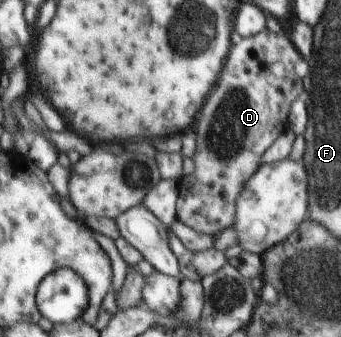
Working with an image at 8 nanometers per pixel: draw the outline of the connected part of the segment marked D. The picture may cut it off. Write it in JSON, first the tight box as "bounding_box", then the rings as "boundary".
{"bounding_box":[175,30,302,237],"boundary":[[[263,30],[248,38],[237,38],[228,54],[217,87],[210,91],[206,107],[196,129],[196,151],[192,155],[194,169],[190,175],[180,178],[181,189],[175,204],[176,220],[197,233],[212,237],[233,226],[236,197],[244,183],[256,172],[264,151],[274,143],[286,125],[286,115],[296,97],[302,92],[302,81],[294,73],[294,63],[300,59],[296,49],[286,37],[278,37],[272,31]]]}

